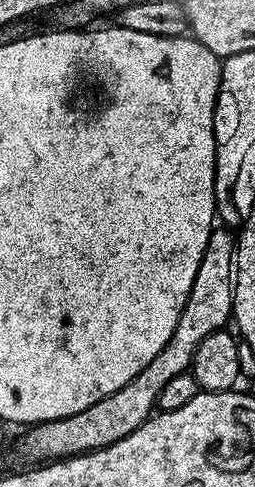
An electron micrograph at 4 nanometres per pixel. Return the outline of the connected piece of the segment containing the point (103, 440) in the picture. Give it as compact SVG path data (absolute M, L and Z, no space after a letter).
M215 229L211 233L199 273L195 273L195 285L191 285L187 305L179 317L179 325L175 325L171 341L163 345L159 357L155 357L147 369L123 385L123 389L103 397L103 401L95 401L91 409L83 409L83 413L30 426L26 430L29 432L17 443L18 453L25 459L34 459L32 462L37 465L46 461L70 459L72 455L83 455L86 451L109 447L142 427L154 414L157 398L159 393L163 393L167 381L171 381L171 377L186 374L193 366L193 358L201 342L211 333L222 330L228 324L225 322L230 322L237 284L237 241L238 236L229 229Z

